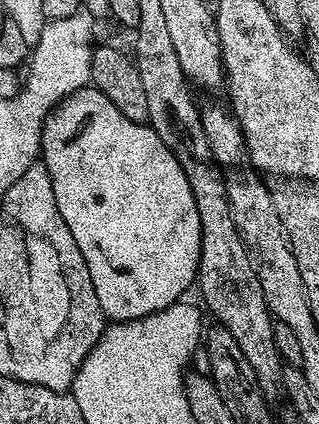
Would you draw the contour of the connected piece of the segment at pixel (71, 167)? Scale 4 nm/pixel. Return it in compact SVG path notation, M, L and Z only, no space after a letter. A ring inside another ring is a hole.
M88 86L69 94L47 115L43 123L43 146L41 163L49 170L49 178L53 182L53 198L57 198L57 210L61 210L61 218L65 218L65 226L69 226L69 234L73 234L73 242L77 242L77 250L81 250L81 258L85 258L85 266L89 266L89 278L93 278L93 290L97 290L97 302L101 302L101 310L108 321L136 320L149 314L157 314L165 310L165 306L178 304L184 299L187 291L192 291L199 275L199 255L201 254L201 218L197 218L197 202L193 202L193 190L189 190L189 178L185 178L185 170L181 170L181 162L157 138L150 123L133 122L133 118L125 118L101 90Z

